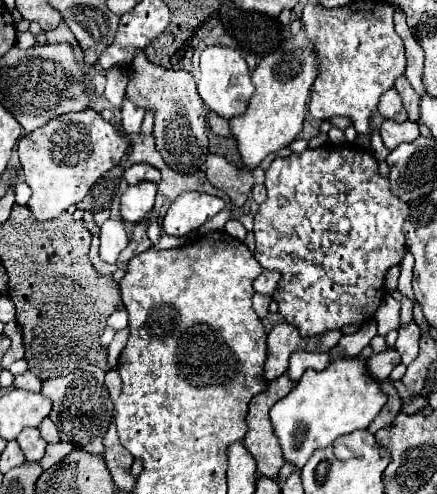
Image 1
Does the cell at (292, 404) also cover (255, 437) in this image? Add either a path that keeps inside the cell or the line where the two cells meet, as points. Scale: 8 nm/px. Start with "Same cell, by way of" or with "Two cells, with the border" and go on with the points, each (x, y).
Two cells, with the border (282, 451), (279, 447), (278, 439), (275, 439), (274, 429), (271, 427), (269, 411), (278, 400), (288, 396), (294, 389), (295, 383)

